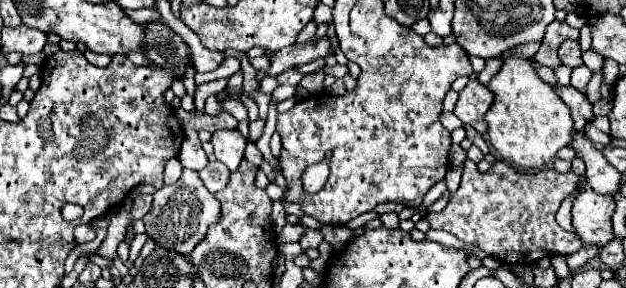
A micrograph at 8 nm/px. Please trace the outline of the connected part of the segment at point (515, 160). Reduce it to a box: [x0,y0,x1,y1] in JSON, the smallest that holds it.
[484,55,574,169]

